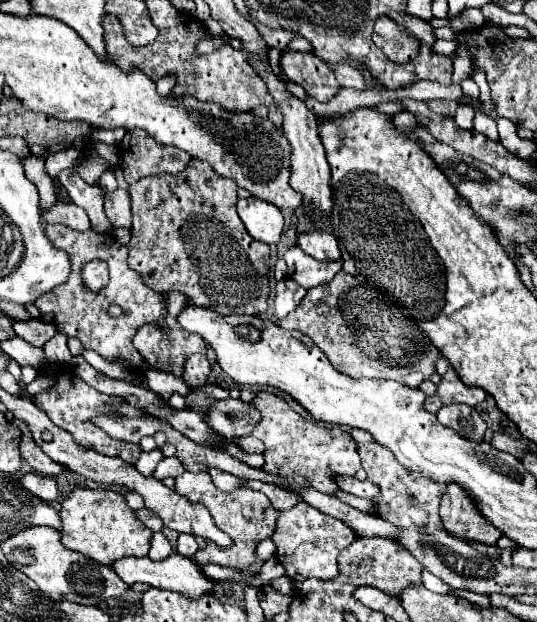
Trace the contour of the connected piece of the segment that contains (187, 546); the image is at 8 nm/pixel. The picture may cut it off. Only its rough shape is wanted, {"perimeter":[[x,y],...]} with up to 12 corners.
{"perimeter":[[179,535],[177,553],[193,559],[199,545],[193,535]]}

